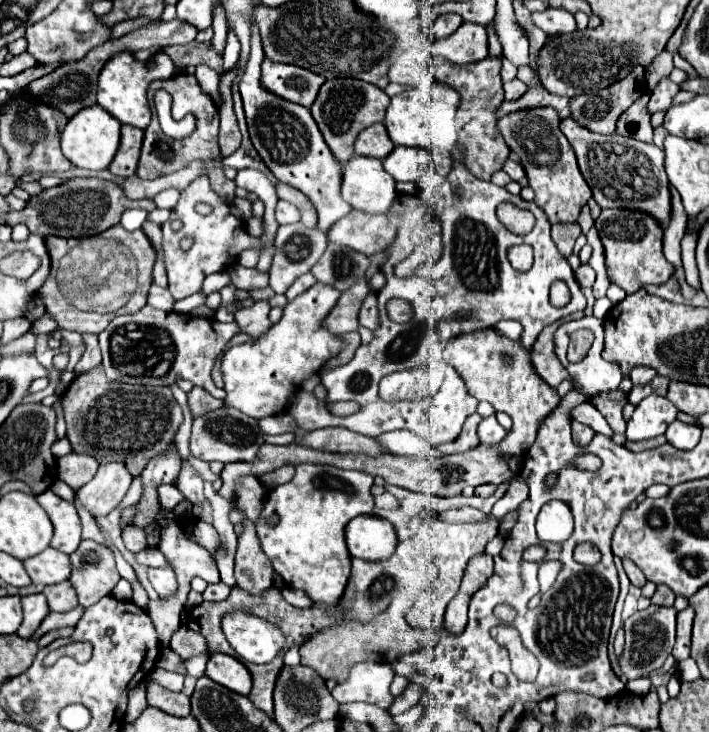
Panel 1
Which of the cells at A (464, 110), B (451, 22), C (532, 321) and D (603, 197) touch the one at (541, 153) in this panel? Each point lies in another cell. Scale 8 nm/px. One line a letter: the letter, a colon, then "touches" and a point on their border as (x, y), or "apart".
A: touches (501, 135)
B: apart
C: touches (543, 211)
D: touches (576, 159)

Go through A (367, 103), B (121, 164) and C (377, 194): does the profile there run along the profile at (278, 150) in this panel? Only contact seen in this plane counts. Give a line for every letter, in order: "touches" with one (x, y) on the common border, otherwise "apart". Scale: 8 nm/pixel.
A: touches (324, 138)
B: apart
C: touches (340, 189)

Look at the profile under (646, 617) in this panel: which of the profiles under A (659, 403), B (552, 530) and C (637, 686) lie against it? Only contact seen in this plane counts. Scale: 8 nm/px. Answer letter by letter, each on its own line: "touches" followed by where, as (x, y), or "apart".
A: apart
B: apart
C: touches (638, 677)

